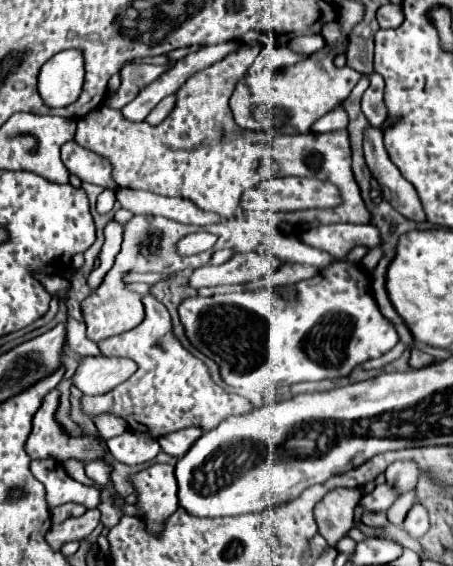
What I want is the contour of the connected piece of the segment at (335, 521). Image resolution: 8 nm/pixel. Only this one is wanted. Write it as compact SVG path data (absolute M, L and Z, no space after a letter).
M337 489L317 503L315 521L329 547L335 547L353 527L353 511L361 497L359 489Z

